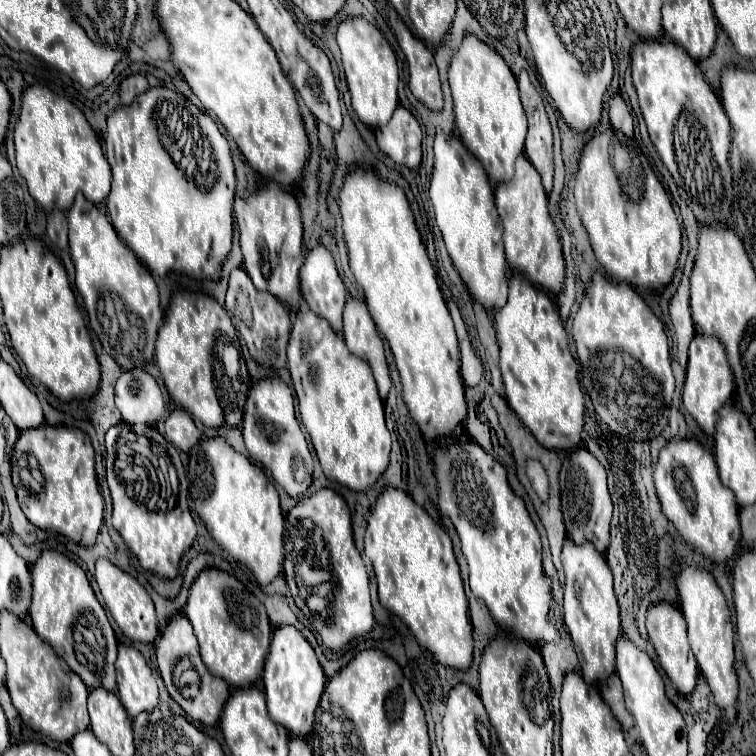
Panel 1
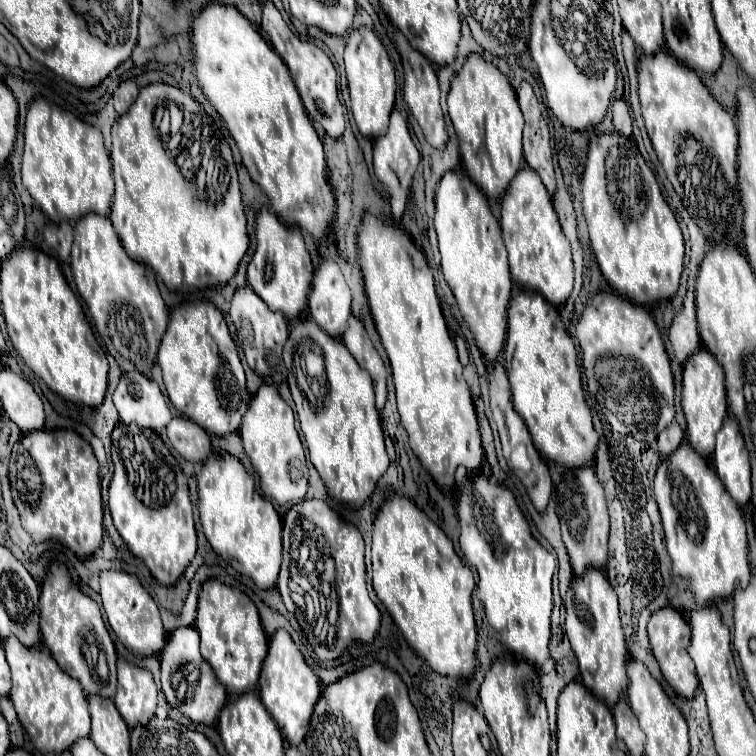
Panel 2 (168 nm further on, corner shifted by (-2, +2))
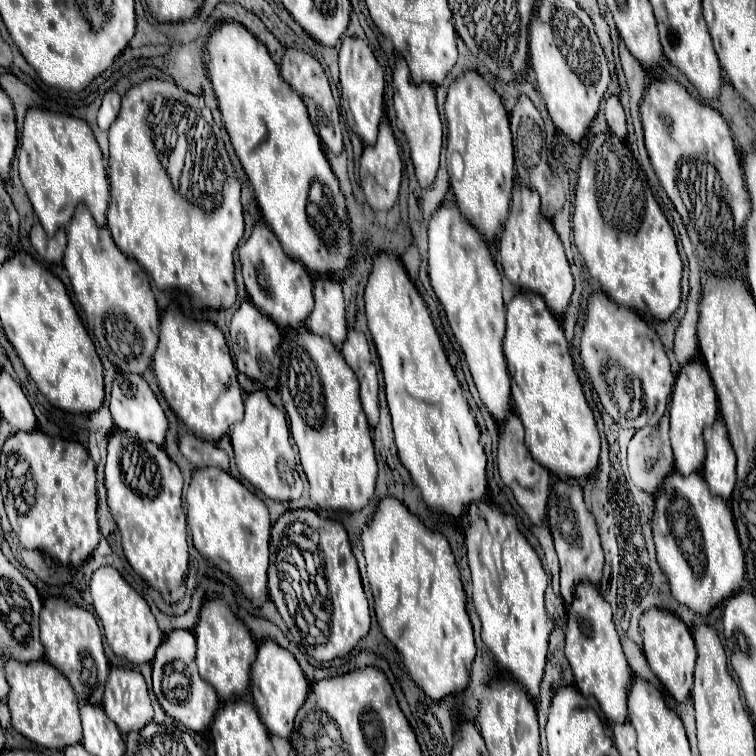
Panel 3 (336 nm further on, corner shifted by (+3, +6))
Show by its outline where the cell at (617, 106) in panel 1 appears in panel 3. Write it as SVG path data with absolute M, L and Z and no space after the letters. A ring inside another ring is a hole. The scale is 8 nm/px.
M609 96L605 102L605 116L611 132L619 138L627 136L627 122L625 122L625 112L619 102L619 96Z

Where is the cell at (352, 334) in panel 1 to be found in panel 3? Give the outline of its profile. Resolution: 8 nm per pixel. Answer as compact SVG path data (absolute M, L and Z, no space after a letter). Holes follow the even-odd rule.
M349 328L347 340L341 346L341 354L349 368L355 372L359 380L361 404L367 414L369 424L377 424L379 420L379 400L377 400L377 368L371 362L371 350L365 336L353 328Z

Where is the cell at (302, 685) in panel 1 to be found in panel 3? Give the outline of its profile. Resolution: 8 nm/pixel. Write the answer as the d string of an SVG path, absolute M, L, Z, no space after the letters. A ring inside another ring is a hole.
M263 640L257 650L257 660L251 668L251 696L257 714L265 728L269 730L269 734L287 738L293 732L295 714L303 706L307 694L309 682L305 680L305 674L299 668L297 660L291 656L291 652L287 652L273 640Z

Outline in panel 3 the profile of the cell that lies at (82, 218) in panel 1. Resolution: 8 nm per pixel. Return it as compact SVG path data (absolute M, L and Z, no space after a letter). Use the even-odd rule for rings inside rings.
M83 204L77 206L67 226L67 240L63 264L69 272L75 300L85 312L87 326L117 370L143 374L151 366L159 338L159 310L149 276L113 244L109 232L93 222Z

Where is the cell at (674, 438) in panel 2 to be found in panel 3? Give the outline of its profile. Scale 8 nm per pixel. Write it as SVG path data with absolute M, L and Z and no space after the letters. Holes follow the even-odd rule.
M665 414L655 426L637 430L627 446L627 468L631 482L647 494L655 494L665 476L673 472L673 450L667 430L669 416Z

